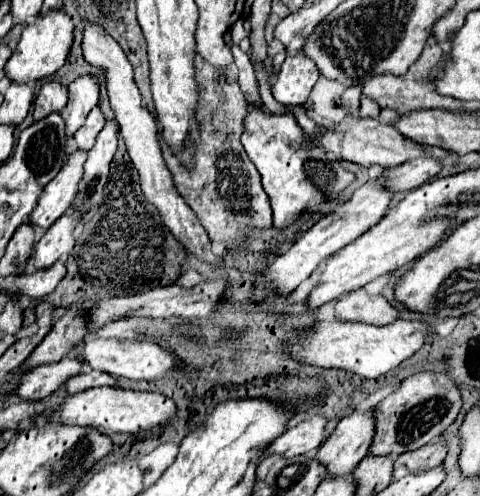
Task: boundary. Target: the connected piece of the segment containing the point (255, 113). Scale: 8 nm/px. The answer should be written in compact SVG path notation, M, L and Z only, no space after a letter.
M247 104L241 144L249 160L261 174L263 190L271 200L275 228L283 228L297 222L299 214L305 208L317 208L325 204L327 194L339 192L355 180L355 174L347 172L339 162L323 160L323 152L319 148L303 148L303 144L307 142L309 140L297 126L293 114L269 114L265 108Z

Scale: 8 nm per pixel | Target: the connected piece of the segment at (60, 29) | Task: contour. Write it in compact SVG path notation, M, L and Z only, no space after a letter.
M61 8L49 10L45 16L37 14L35 20L25 26L19 44L5 66L7 76L17 84L25 84L25 82L35 82L39 78L45 78L45 76L51 76L53 72L57 72L67 60L69 48L73 44L73 30L75 30L75 26L73 26L71 16L65 14L65 10L61 10Z

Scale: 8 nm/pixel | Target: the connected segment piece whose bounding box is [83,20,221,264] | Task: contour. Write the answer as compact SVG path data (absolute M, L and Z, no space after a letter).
M83 20L83 22L85 22L83 56L91 66L99 68L101 74L105 76L105 84L107 84L107 92L109 92L109 104L115 112L115 120L119 124L119 134L123 136L123 140L127 144L127 152L133 160L133 166L139 170L141 190L143 190L145 198L159 210L165 226L185 246L185 252L209 262L209 264L219 264L221 260L219 260L219 256L215 256L211 252L211 240L207 238L205 228L197 220L195 212L185 204L181 194L175 190L173 176L167 170L167 164L161 156L161 148L159 148L159 142L157 142L157 124L155 124L151 112L141 106L141 94L139 94L139 90L133 82L133 70L131 70L131 64L129 64L125 52L121 50L121 46L111 36L105 34L105 30L101 30L95 24L89 24L87 20Z

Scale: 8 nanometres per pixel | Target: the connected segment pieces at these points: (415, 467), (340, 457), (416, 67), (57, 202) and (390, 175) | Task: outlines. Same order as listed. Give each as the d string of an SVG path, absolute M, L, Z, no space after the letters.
M435 442L435 444L427 444L423 448L417 448L417 450L411 450L411 452L405 452L401 454L397 460L395 460L395 472L393 472L393 480L399 480L399 478L405 478L409 474L419 474L427 468L433 468L433 466L439 466L445 456L447 456L449 448L447 444L443 442Z
M369 408L367 412L353 412L339 420L335 432L317 450L317 460L327 466L329 476L349 474L369 454L373 436L373 408Z
M431 34L427 44L425 44L425 50L423 54L419 56L419 60L407 70L407 74L403 76L391 76L391 74L381 74L381 76L373 76L371 80L365 82L363 86L363 94L371 100L375 100L381 108L393 108L397 110L399 114L409 114L413 110L419 110L419 108L447 108L447 110L455 110L455 112L461 112L463 110L463 104L459 100L453 100L453 98L445 98L445 96L439 96L435 92L435 86L429 78L431 70L443 60L443 50L439 46L439 42L435 40L435 36Z
M81 150L73 152L67 166L61 168L61 172L47 184L47 188L39 196L37 206L27 218L29 224L47 230L59 216L65 214L69 204L77 196L77 184L83 178L85 158L87 158L87 152L81 152Z
M431 158L409 160L401 166L393 166L387 172L383 172L383 186L385 186L385 190L389 190L393 194L415 190L417 186L435 178L435 174L439 170L441 170L439 160L431 160Z

